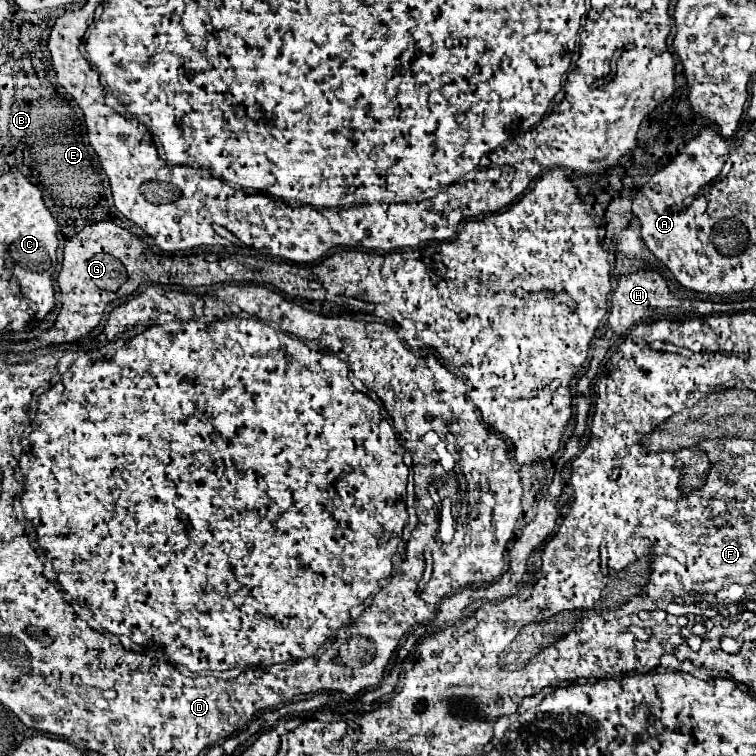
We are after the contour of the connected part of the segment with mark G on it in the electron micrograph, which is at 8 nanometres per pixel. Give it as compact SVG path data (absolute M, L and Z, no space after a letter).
M553 169L537 179L535 187L517 203L507 207L507 211L491 213L485 219L467 221L453 240L437 241L435 244L437 246L431 263L425 263L422 251L417 249L393 251L385 255L341 249L325 257L315 267L302 269L300 265L229 253L163 255L155 253L145 245L145 241L111 221L91 223L65 243L63 267L57 277L61 311L53 327L43 331L37 341L13 343L14 353L29 352L53 343L71 343L85 337L99 325L103 311L111 301L131 295L141 283L197 287L235 283L237 275L237 283L273 283L289 297L341 303L341 295L347 295L375 303L375 315L379 319L395 321L403 329L399 333L411 349L437 349L439 357L447 361L447 365L453 365L455 371L463 371L471 387L471 401L479 407L487 425L513 441L515 461L519 467L531 465L543 457L553 457L559 449L565 425L571 419L569 381L587 359L589 341L607 313L607 293L611 289L609 261L605 249L599 245L595 221L581 205L577 189L567 179L567 173L563 169Z

